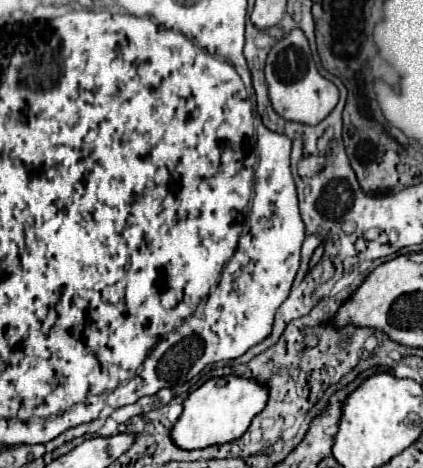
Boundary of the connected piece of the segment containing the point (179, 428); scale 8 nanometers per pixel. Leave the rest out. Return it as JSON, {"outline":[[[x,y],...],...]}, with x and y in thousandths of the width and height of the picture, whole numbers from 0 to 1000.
{"outline":[[[504,808],[461,838],[452,838],[447,850],[433,859],[433,885],[409,906],[409,949],[437,962],[475,962],[504,949],[537,949],[541,940],[560,940],[584,923],[593,897],[626,872],[631,850],[631,825],[612,821],[598,808]]]}

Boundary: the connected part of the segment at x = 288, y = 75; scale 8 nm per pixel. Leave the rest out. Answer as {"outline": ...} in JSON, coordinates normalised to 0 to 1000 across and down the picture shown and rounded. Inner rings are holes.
{"outline":[[[688,64],[641,103],[626,132],[626,167],[645,235],[674,256],[712,265],[754,265],[797,226],[801,192],[787,175],[768,171],[749,154],[749,141],[735,124],[730,90],[712,64]]]}

